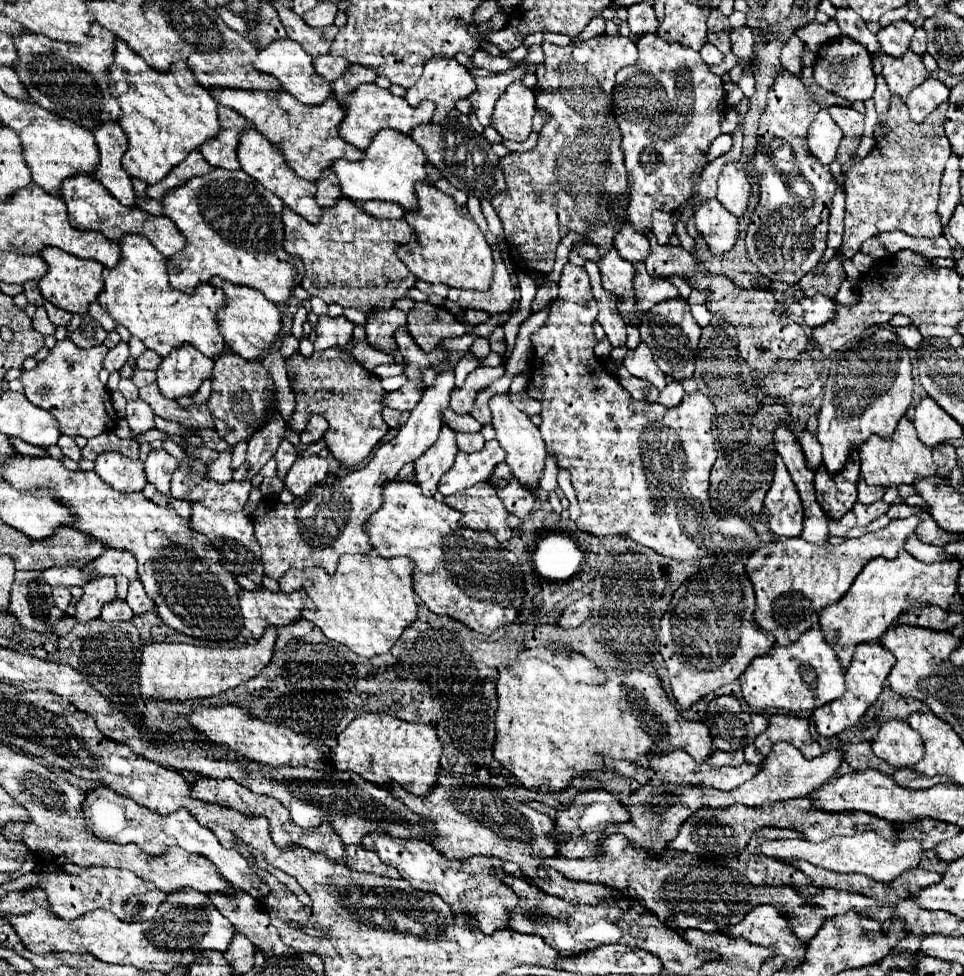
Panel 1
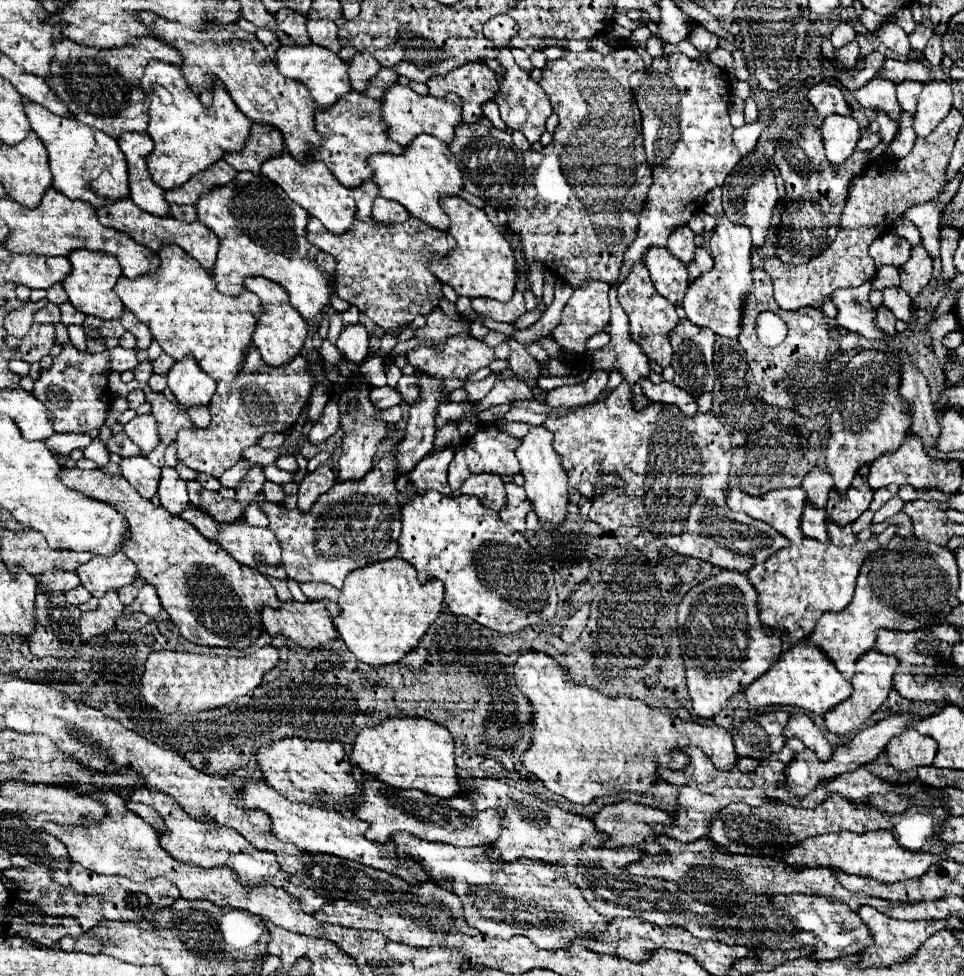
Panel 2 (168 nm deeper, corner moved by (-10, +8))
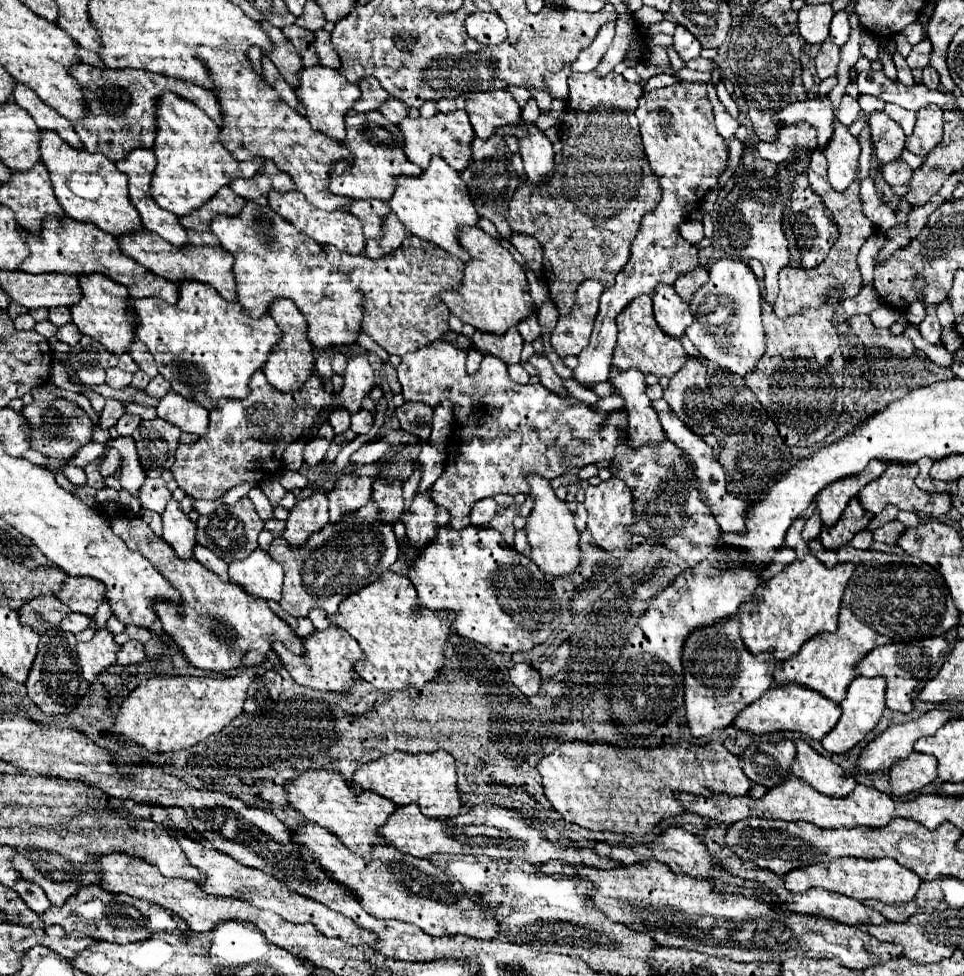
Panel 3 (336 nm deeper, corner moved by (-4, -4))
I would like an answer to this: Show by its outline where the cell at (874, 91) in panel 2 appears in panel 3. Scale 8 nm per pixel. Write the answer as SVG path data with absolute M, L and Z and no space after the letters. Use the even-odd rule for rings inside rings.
M871 113L869 123L871 123L871 135L873 135L877 161L885 165L887 161L901 159L901 153L905 149L903 129L895 121L885 117L885 113Z

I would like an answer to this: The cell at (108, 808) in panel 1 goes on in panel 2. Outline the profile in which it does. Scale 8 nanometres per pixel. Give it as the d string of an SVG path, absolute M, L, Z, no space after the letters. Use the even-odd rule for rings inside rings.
M145 787L143 789L133 789L127 795L127 801L145 803L161 815L161 819L165 823L165 829L159 831L159 843L175 859L185 861L185 863L193 863L193 865L201 865L201 867L227 865L229 869L235 871L235 875L239 877L239 881L243 881L243 885L259 885L259 883L269 883L273 887L281 885L285 891L289 891L291 895L295 895L301 901L305 913L315 913L323 907L325 899L319 897L307 885L303 885L303 881L299 881L299 877L285 873L279 867L273 853L255 849L253 845L249 845L249 841L243 835L235 833L233 829L227 829L223 825L215 825L213 821L197 821L197 817L191 817L189 813L185 813L171 797L167 797L163 793L149 793Z

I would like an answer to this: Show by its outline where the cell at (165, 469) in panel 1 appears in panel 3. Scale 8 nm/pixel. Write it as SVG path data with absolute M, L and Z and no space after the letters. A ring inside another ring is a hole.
M175 499L169 501L163 519L163 541L173 547L177 557L193 559L193 545L195 545L195 525L189 521L187 513L179 509Z

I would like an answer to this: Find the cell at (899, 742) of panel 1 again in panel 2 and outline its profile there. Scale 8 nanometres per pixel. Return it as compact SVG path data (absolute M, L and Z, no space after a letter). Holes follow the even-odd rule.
M907 727L905 733L893 737L887 747L889 763L897 771L909 771L913 767L931 765L933 757L937 753L937 745L931 737L917 733L913 727Z

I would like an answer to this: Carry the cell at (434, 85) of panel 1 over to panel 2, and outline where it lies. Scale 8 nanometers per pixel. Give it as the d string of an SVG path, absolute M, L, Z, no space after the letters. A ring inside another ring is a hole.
M477 61L461 65L447 75L431 77L427 87L431 97L443 97L449 91L457 93L463 101L461 115L465 123L475 123L481 119L481 103L495 99L495 93L499 91L497 75L485 63Z

